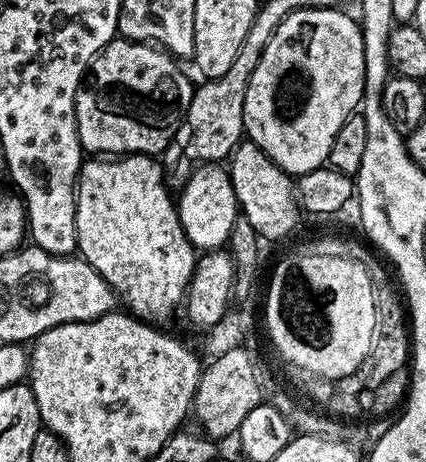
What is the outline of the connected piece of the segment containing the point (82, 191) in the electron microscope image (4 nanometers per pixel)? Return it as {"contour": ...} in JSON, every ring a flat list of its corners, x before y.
{"contour":[[138,154,108,160,87,158,79,170,79,185,75,188,78,255,91,264,101,278,105,278,122,307,144,322,167,320,178,308,180,311,197,259,197,249,189,242,179,221,176,201,167,193,159,162,154,156]]}

